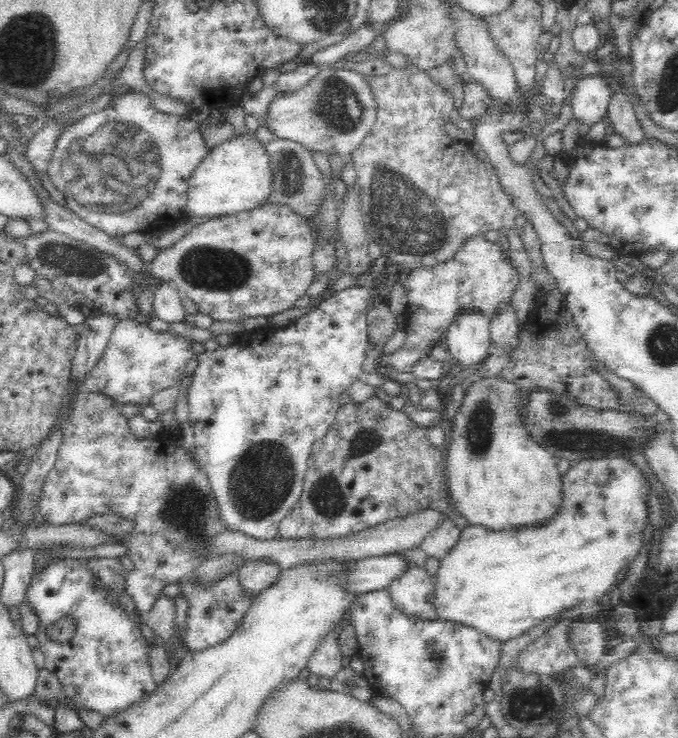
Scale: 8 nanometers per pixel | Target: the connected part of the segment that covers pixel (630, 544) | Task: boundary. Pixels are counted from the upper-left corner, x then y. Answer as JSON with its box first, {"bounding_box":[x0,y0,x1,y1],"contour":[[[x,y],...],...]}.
{"bounding_box":[431,457,649,642],"contour":[[[626,457],[614,458],[594,458],[590,462],[580,460],[572,463],[572,466],[567,471],[566,475],[562,477],[563,480],[563,510],[562,513],[551,523],[542,527],[522,530],[502,530],[502,532],[492,532],[480,526],[466,526],[462,528],[458,542],[454,544],[440,558],[440,566],[432,576],[432,584],[434,590],[431,594],[431,605],[434,612],[431,614],[431,620],[448,623],[459,623],[463,626],[468,626],[490,638],[505,642],[511,638],[519,637],[528,631],[530,628],[541,624],[546,618],[559,614],[566,609],[572,609],[573,606],[581,604],[582,602],[595,602],[606,594],[612,587],[617,586],[618,570],[624,565],[629,565],[639,554],[640,549],[647,542],[646,523],[649,522],[647,512],[648,508],[648,494],[649,482],[642,474],[640,469],[629,462]]]}

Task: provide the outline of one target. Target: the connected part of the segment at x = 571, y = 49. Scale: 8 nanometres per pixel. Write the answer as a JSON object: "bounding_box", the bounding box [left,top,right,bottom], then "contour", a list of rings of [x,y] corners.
{"bounding_box":[554,34,595,104],"contour":[[[568,34],[561,40],[560,48],[555,52],[554,60],[562,75],[562,86],[564,86],[564,104],[572,100],[572,94],[576,92],[578,80],[582,78],[582,68],[589,61],[595,60],[595,52],[582,52],[576,49],[572,41],[572,34]]]}

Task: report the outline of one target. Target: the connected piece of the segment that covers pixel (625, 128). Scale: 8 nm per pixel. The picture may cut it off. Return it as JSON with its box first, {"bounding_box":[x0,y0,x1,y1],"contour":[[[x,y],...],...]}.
{"bounding_box":[607,93,647,145],"contour":[[[614,93],[611,96],[607,121],[612,121],[614,133],[624,140],[624,145],[642,145],[647,140],[640,122],[636,119],[630,95]]]}

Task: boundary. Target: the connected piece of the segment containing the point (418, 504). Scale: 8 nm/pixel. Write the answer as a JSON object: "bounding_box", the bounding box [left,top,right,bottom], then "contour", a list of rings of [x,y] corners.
{"bounding_box":[277,395,448,538],"contour":[[[383,395],[364,402],[339,406],[327,434],[314,442],[307,460],[303,492],[292,511],[280,522],[277,537],[338,538],[430,508],[432,502],[448,497],[446,459],[443,448],[430,444],[425,428],[405,410],[394,410]]]}

